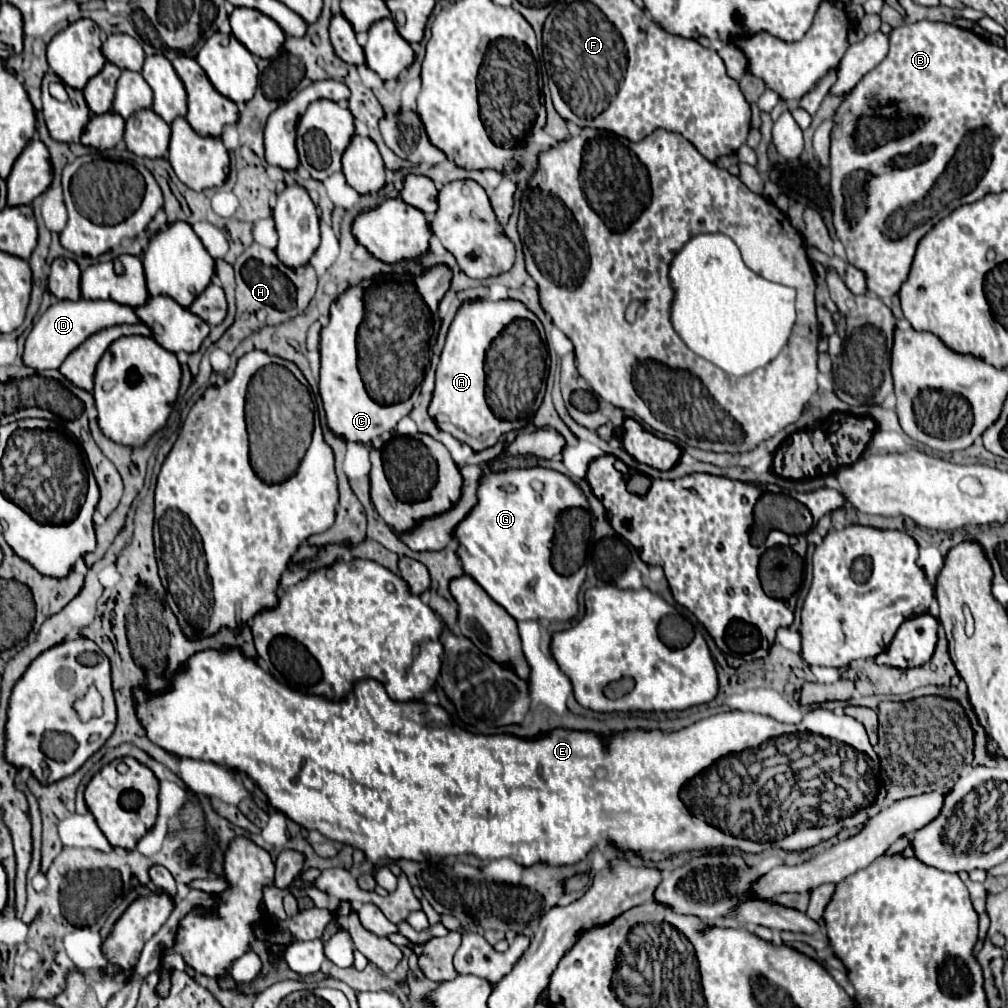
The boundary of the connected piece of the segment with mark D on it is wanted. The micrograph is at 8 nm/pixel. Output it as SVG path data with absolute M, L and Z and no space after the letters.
M79 299L79 301L57 301L53 303L33 325L27 341L25 341L25 349L23 349L23 365L31 367L35 371L45 371L45 369L59 369L61 363L65 361L65 357L75 351L87 337L113 327L113 325L133 325L139 323L139 317L135 315L135 311L127 305L119 305L115 301L87 301L87 299Z

